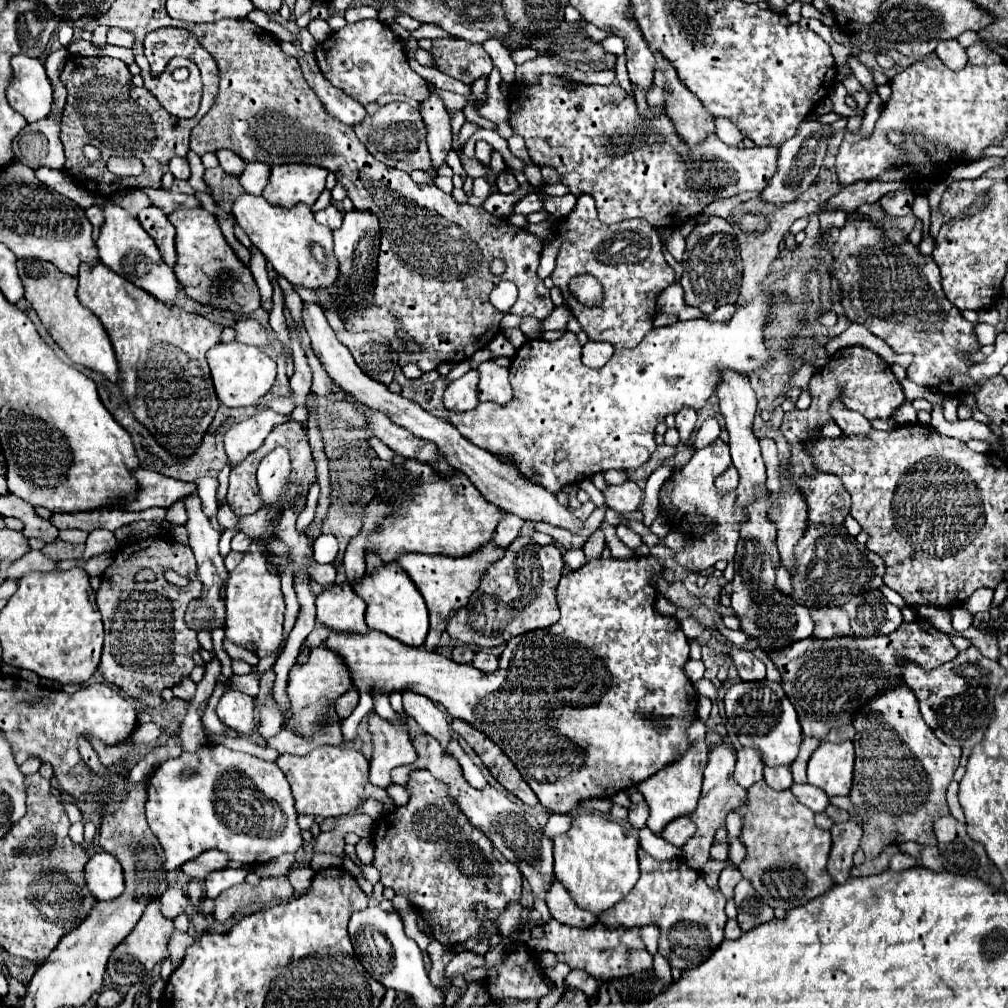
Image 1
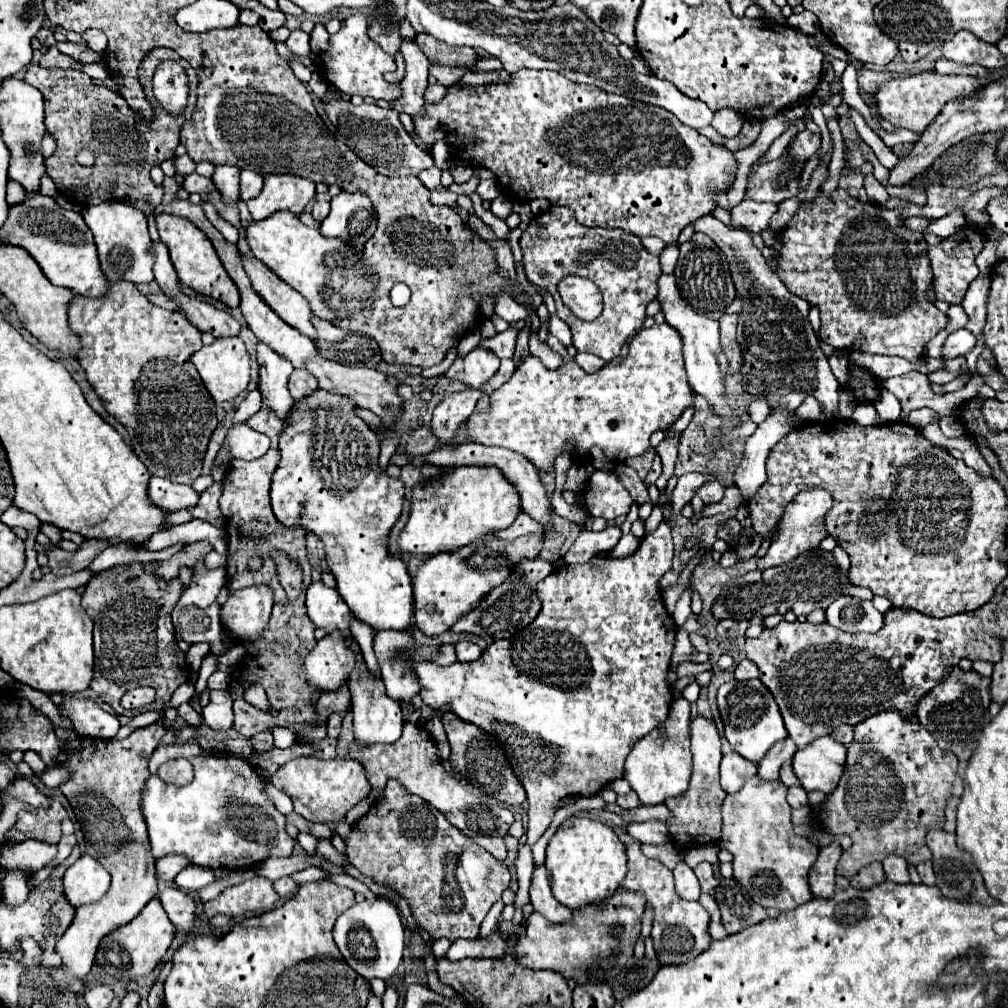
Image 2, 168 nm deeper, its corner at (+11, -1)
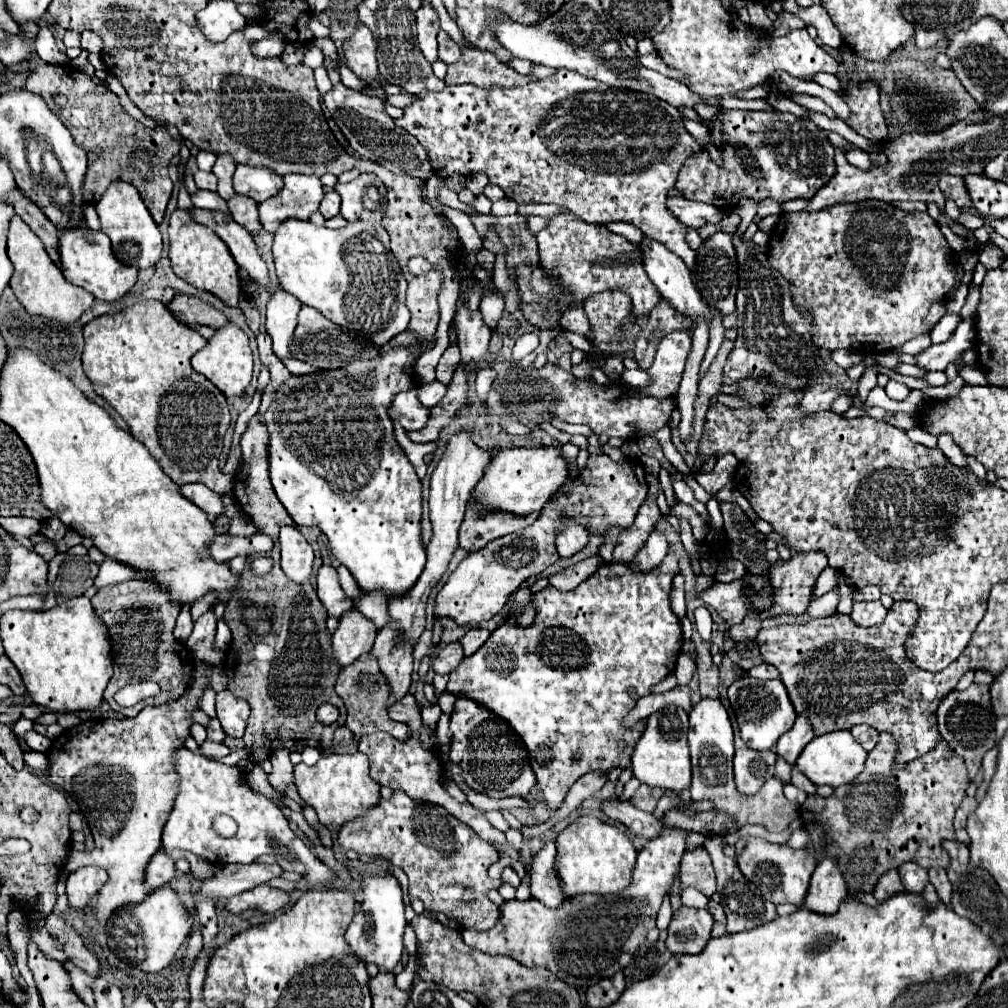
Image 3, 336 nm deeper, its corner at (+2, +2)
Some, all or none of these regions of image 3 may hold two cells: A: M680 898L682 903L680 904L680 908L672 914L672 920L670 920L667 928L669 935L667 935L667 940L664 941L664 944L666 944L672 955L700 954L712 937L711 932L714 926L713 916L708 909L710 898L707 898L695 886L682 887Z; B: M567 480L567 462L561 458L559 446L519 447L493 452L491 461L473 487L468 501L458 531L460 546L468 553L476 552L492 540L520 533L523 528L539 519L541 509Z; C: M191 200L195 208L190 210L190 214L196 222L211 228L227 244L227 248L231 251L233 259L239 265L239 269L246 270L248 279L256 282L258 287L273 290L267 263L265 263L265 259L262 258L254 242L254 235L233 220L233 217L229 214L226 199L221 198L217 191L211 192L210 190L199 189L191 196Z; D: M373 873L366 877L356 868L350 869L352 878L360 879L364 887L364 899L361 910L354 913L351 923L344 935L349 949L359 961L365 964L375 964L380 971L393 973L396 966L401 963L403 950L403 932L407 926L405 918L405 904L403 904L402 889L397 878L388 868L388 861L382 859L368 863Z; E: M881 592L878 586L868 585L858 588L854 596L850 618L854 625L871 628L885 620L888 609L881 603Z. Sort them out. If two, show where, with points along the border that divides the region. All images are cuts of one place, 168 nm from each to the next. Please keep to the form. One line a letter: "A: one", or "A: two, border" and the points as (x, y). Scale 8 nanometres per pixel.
A: two, border (681, 903), (693, 907), (707, 907)
B: two, border (469, 503), (479, 513), (497, 511), (526, 515), (533, 511), (539, 512)
C: two, border (195, 207), (212, 211), (228, 214)
D: one
E: two, border (880, 599), (866, 600), (853, 601)

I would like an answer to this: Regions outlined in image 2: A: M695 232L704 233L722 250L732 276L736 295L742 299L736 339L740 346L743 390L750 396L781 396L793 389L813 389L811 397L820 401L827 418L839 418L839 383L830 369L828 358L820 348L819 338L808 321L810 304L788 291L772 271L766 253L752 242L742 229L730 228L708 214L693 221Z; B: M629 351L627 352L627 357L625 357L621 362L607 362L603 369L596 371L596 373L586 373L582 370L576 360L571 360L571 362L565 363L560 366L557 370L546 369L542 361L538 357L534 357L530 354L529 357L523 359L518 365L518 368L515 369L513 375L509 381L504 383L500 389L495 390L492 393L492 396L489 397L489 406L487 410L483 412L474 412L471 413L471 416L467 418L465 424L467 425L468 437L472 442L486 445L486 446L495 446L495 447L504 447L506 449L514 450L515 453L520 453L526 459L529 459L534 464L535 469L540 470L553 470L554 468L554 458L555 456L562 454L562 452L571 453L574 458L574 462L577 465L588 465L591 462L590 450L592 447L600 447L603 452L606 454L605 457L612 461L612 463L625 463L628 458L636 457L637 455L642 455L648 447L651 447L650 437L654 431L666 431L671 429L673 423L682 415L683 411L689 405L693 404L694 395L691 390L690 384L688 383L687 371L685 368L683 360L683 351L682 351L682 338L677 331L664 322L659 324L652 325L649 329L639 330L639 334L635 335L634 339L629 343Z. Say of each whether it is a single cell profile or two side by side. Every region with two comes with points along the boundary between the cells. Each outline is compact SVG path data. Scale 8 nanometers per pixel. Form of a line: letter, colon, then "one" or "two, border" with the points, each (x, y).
A: one
B: one

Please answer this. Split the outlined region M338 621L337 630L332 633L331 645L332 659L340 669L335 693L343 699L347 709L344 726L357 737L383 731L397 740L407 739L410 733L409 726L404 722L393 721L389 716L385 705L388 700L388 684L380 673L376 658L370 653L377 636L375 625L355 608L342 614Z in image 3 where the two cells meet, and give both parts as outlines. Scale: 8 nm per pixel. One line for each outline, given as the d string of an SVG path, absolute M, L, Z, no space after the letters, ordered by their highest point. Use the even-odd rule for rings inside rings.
M355 608L342 614L338 621L337 630L332 633L332 659L339 669L346 669L358 658L370 653L377 629L373 622Z
M371 653L358 658L346 669L340 669L335 684L335 693L343 699L345 708L347 709L347 717L344 726L350 730L354 736L361 737L366 734L375 732L387 732L397 740L405 740L408 738L410 728L407 724L400 721L393 721L390 718L388 709L385 705L388 700L388 684L380 673L376 658Z

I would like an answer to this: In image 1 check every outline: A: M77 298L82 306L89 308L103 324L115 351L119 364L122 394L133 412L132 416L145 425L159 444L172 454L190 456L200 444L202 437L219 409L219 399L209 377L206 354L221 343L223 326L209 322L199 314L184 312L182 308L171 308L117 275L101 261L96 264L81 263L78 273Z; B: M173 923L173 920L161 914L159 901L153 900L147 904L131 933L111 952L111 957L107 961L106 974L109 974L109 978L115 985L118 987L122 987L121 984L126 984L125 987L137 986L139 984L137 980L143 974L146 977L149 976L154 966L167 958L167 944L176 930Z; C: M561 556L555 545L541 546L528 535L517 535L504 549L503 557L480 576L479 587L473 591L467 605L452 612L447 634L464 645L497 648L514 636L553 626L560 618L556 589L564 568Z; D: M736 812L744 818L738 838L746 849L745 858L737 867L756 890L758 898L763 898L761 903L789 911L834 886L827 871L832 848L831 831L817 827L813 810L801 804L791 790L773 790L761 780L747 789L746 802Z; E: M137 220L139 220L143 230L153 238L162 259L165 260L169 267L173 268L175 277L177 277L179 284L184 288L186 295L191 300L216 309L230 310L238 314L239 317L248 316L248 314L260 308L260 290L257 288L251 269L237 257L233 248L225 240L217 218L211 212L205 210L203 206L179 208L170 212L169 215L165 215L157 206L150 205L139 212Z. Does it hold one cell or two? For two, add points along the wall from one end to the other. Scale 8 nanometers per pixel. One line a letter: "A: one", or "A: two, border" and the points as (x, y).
A: one
B: one
C: one
D: one
E: two, border (167, 215), (166, 217), (175, 231), (173, 241), (176, 259), (172, 267)

